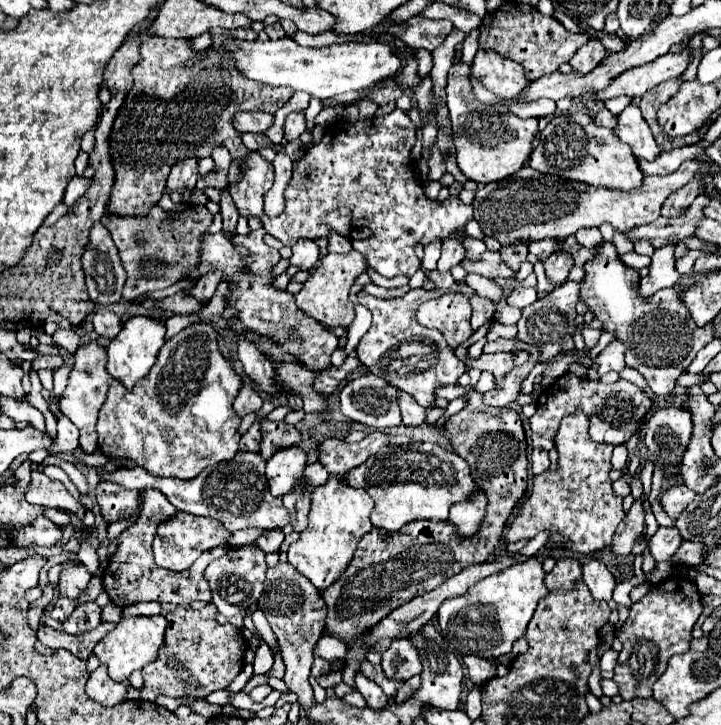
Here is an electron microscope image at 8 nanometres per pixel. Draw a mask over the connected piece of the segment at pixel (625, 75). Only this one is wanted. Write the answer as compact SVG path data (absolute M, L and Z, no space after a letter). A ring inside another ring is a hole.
M684 48L684 52L668 52L664 56L658 56L658 60L652 60L650 64L630 68L630 72L622 72L616 80L612 80L604 92L596 92L596 102L606 102L616 96L642 96L648 90L656 88L660 82L678 78L690 64L692 52L690 48Z

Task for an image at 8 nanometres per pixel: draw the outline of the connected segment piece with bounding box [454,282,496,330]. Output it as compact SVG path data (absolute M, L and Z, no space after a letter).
M456 282L454 292L462 292L462 294L466 294L470 298L470 304L472 304L472 330L478 330L480 326L484 326L486 322L490 322L494 318L494 312L496 312L494 304L488 298L478 296L464 282Z

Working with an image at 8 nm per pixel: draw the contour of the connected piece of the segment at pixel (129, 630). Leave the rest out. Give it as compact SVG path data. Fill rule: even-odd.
M136 616L136 618L122 618L110 634L106 634L94 648L100 664L108 668L108 676L116 682L124 682L130 678L134 670L144 668L146 664L158 658L158 650L164 646L164 630L166 618L164 616Z

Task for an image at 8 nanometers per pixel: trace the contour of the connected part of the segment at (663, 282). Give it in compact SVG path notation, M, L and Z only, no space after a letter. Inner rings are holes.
M664 246L654 252L652 264L650 264L650 274L640 280L638 286L638 296L640 298L650 298L662 288L670 288L678 282L680 274L674 268L674 246Z

